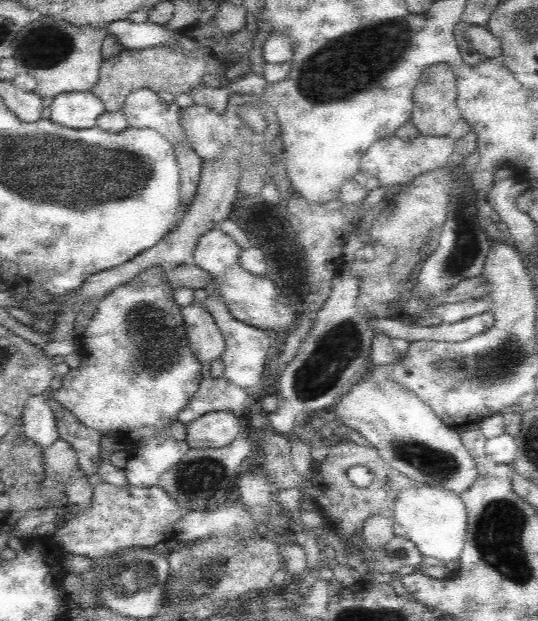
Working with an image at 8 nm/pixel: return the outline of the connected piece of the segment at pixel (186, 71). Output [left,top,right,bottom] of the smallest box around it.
[93,21,237,113]

